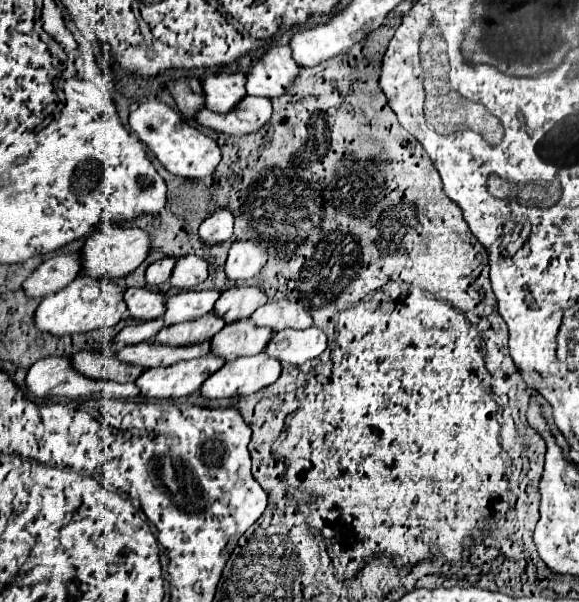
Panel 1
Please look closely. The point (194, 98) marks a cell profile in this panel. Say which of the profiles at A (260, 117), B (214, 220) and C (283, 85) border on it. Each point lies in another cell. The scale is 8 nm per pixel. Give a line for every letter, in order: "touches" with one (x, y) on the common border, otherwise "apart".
A: touches (198, 113)
B: apart
C: apart

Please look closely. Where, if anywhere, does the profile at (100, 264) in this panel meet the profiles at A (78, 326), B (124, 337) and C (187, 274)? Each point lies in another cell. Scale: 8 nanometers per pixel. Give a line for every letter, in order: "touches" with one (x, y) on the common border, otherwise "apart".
A: touches (105, 277)
B: apart
C: apart

